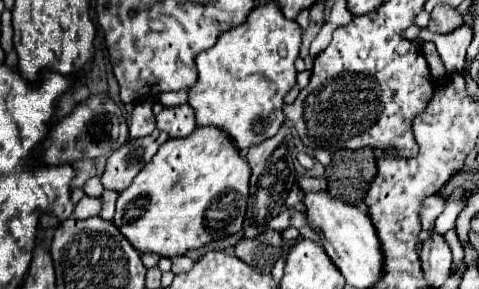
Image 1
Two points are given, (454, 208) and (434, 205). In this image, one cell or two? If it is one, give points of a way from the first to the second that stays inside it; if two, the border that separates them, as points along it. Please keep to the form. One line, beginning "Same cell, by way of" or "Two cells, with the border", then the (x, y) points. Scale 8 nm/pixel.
Two cells, with the border (432, 231), (435, 220), (445, 211), (448, 200)

